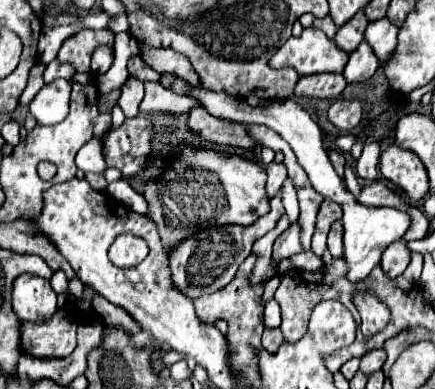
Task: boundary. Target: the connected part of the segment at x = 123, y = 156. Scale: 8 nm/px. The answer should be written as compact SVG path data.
M136 116L124 120L122 126L112 128L102 136L104 158L108 166L118 168L126 178L132 178L146 168L148 158L154 154L152 140L154 126L148 118Z

